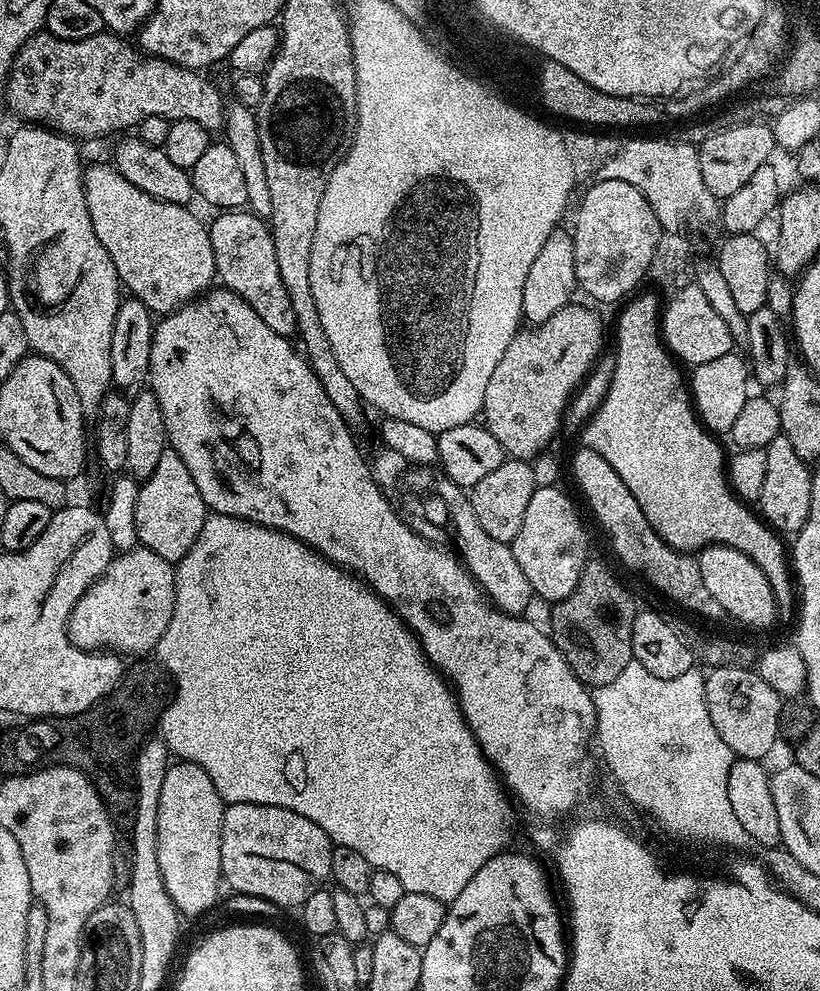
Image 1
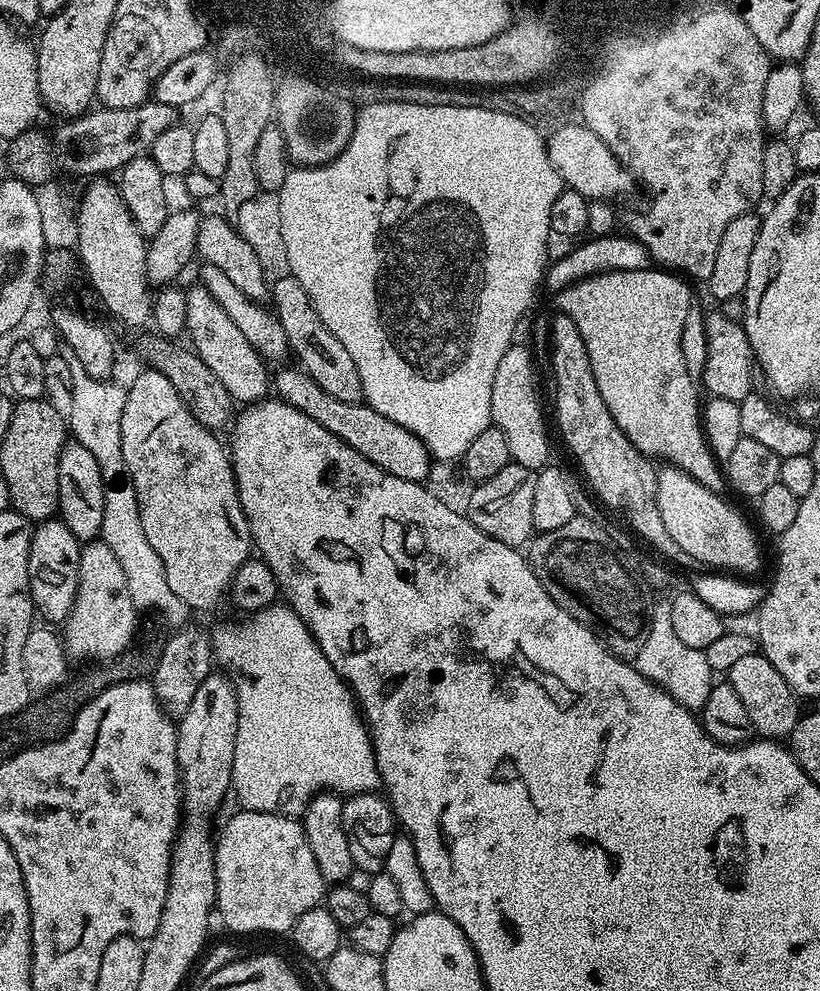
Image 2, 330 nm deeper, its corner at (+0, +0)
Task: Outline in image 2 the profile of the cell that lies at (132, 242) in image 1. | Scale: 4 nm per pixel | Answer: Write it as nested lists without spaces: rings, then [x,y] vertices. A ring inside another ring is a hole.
[[[203,286],[189,287],[186,291],[186,322],[184,323],[190,347],[196,355],[214,370],[214,375],[226,386],[237,405],[247,406],[257,404],[265,399],[270,392],[269,365],[263,356],[254,350],[254,346],[246,340],[245,335],[234,326],[234,321],[226,316],[222,306],[211,296],[210,291]]]

